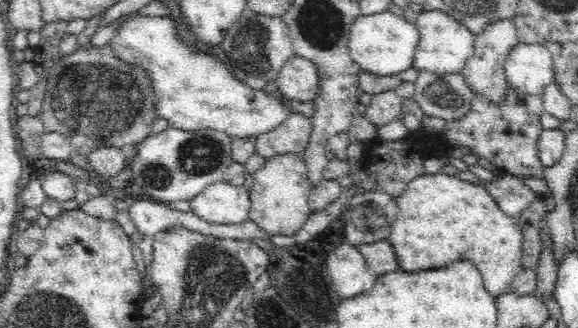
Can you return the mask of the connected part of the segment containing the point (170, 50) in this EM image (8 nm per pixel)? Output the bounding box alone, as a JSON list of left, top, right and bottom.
[109,16,293,138]

